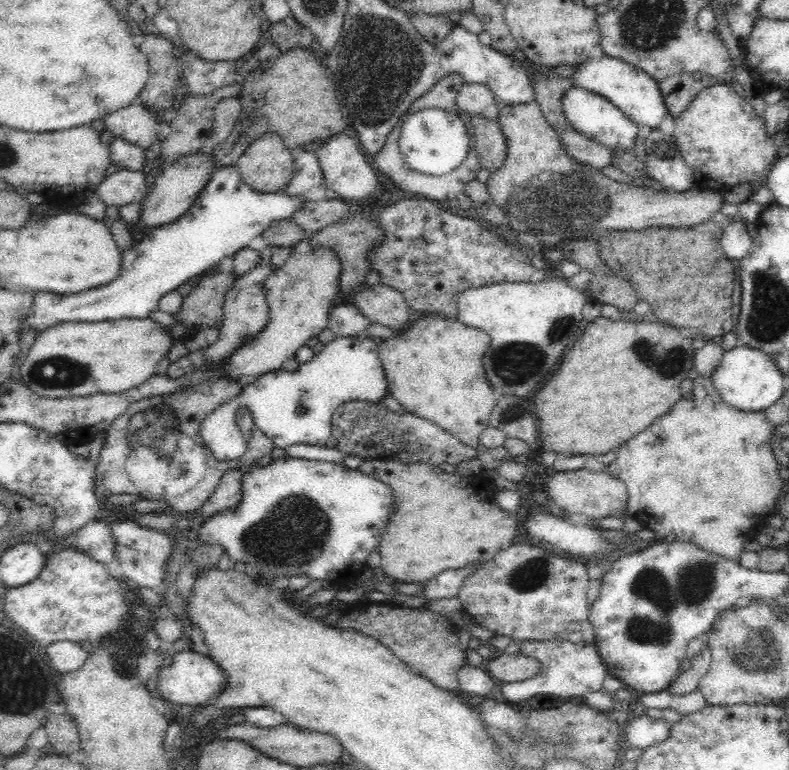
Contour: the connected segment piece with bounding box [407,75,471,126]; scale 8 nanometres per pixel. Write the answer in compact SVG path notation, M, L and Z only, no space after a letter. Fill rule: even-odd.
M448 75L444 79L439 80L435 87L426 92L423 97L415 100L411 104L407 113L418 112L425 108L440 108L442 110L451 110L459 115L464 124L470 125L470 115L460 111L456 105L456 97L458 96L460 87L463 86L462 77L460 75Z

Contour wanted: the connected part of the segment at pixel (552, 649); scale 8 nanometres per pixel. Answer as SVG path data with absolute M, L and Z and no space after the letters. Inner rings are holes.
M568 639L560 640L520 640L517 642L518 653L536 659L539 672L531 679L518 682L501 683L497 686L497 694L502 701L518 706L524 701L534 698L582 699L589 691L604 692L603 684L608 670L595 645L584 641L572 643Z

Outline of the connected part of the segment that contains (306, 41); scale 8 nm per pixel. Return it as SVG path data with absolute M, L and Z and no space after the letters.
M292 15L284 17L280 22L269 26L271 41L281 53L292 48L309 49L313 40L312 31L302 26Z

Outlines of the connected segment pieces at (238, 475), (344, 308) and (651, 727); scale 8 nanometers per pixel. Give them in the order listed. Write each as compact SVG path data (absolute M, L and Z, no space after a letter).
M228 470L220 478L220 482L214 489L212 496L200 508L200 514L203 518L222 513L224 510L233 508L240 502L243 479L243 471L240 472L240 470Z
M353 302L347 305L335 303L329 312L328 327L336 337L366 336L364 331L371 324Z
M638 710L637 715L624 724L623 733L626 744L632 748L644 750L653 744L658 744L668 736L670 724L666 719L650 719Z

